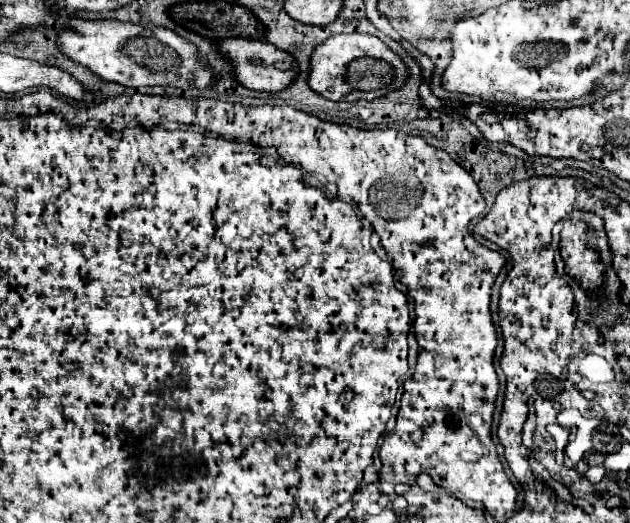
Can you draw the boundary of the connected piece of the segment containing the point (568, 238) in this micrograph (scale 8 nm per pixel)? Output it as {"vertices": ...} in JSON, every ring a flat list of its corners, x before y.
{"vertices":[[570,221,564,222,559,243,559,252,565,261,567,273,575,277,583,289,595,289,603,279,603,265,599,263,597,251,587,247,587,224,578,222,572,225]]}

